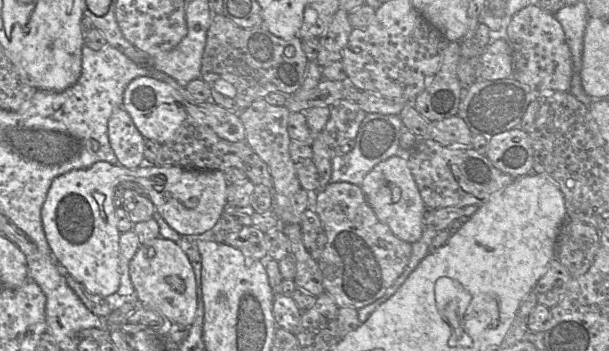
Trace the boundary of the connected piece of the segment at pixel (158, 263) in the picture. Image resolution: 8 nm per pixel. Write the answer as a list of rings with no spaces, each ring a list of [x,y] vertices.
[[[162,237],[141,244],[129,263],[130,279],[143,307],[161,314],[168,323],[191,327],[197,311],[196,278],[185,252]]]

